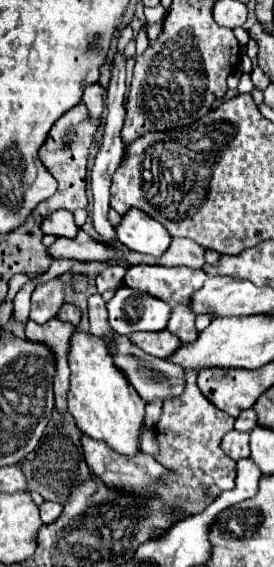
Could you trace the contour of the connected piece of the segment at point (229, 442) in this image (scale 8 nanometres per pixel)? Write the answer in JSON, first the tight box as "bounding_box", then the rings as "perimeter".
{"bounding_box":[222,430,250,460],"perimeter":[[[230,430],[222,440],[222,448],[232,460],[248,458],[250,456],[250,438],[248,438],[248,434],[242,434],[238,430]]]}

